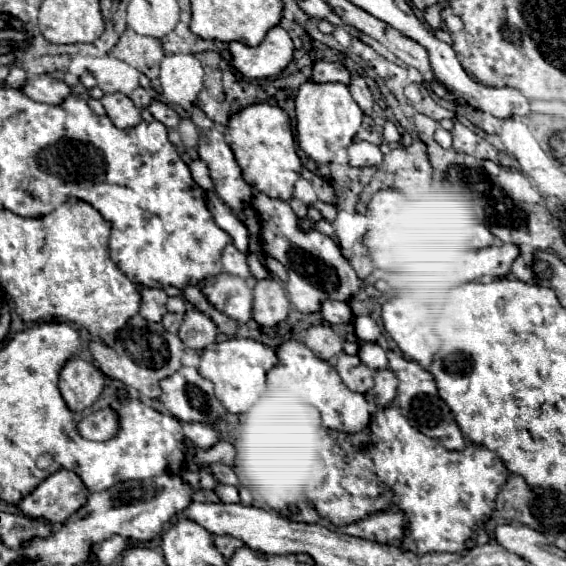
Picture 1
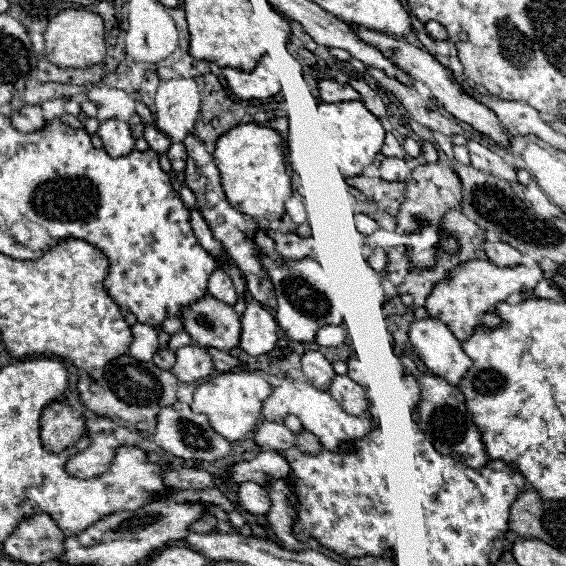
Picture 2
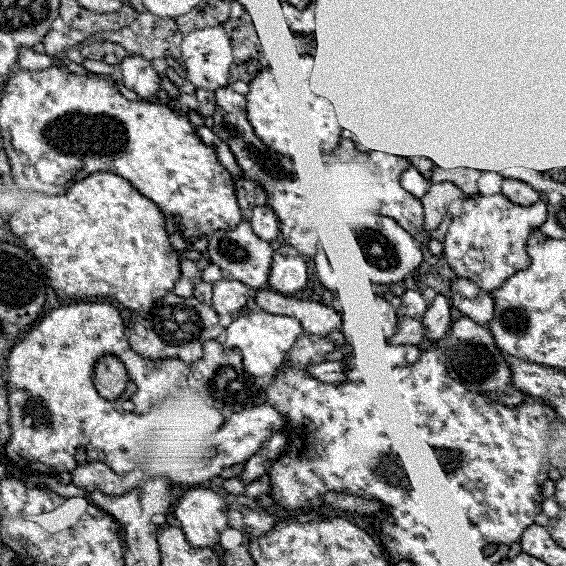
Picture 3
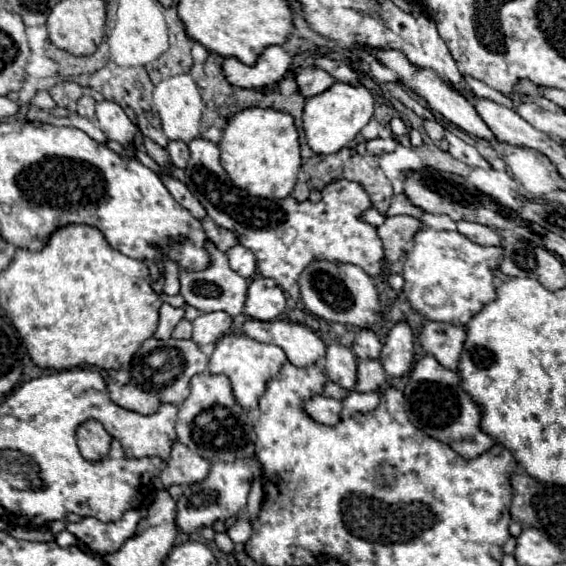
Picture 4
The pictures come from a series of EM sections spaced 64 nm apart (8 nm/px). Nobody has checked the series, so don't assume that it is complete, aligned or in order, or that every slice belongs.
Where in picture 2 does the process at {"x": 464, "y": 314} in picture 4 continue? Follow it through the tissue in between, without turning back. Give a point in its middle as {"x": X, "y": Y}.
{"x": 468, "y": 299}

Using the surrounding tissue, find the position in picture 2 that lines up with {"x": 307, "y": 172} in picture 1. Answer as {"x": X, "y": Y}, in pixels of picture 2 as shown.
{"x": 296, "y": 195}

